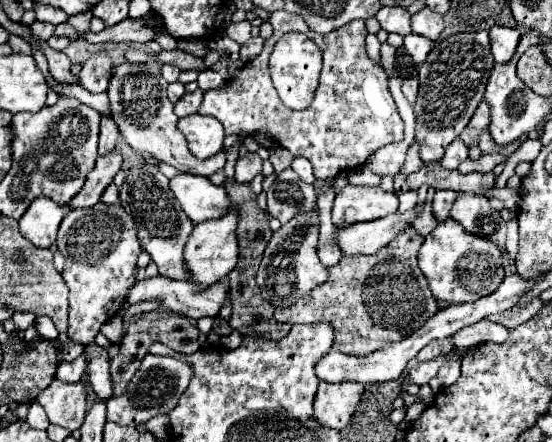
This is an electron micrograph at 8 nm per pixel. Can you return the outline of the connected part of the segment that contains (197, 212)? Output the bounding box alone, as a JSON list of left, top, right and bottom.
[169,174,229,224]

